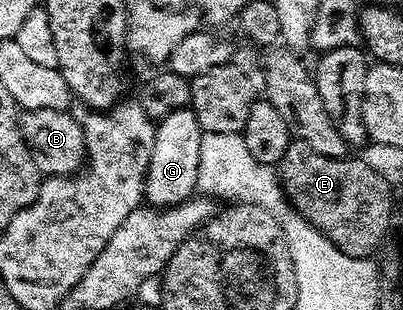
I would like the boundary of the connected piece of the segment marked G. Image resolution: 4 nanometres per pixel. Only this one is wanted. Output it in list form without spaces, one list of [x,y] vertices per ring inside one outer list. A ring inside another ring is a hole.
[[[190,108],[170,112],[156,126],[154,148],[144,176],[144,198],[153,207],[167,208],[186,202],[197,193],[198,156],[200,155],[200,125],[196,113]]]

